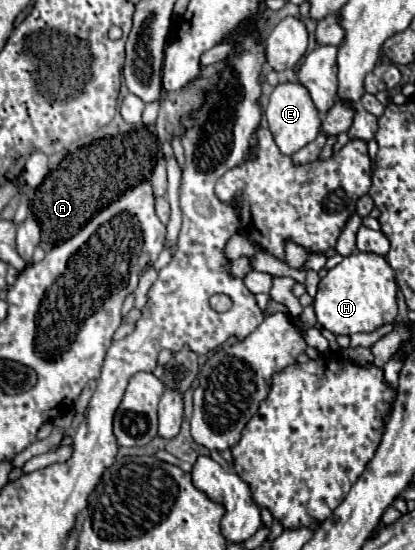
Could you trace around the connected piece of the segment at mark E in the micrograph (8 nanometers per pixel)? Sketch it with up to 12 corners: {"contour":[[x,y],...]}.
{"contour":[[300,83],[274,87],[266,121],[278,149],[294,155],[320,131]]}

